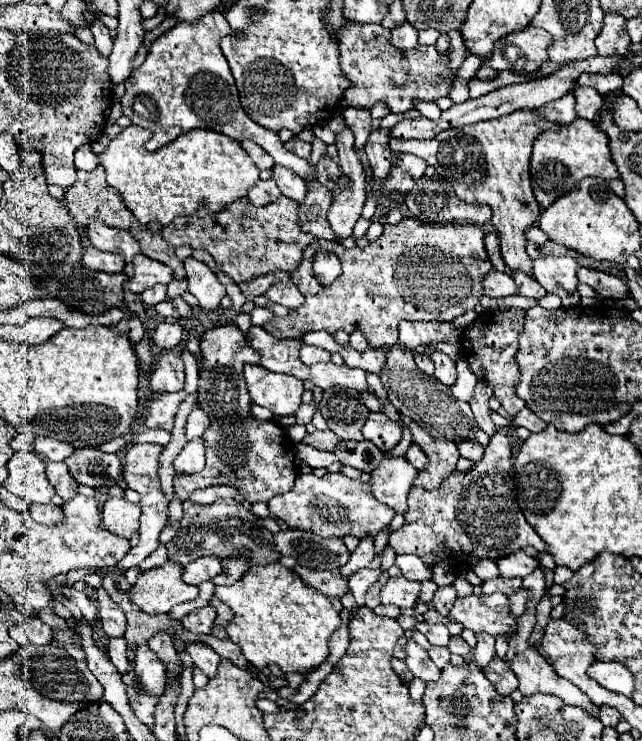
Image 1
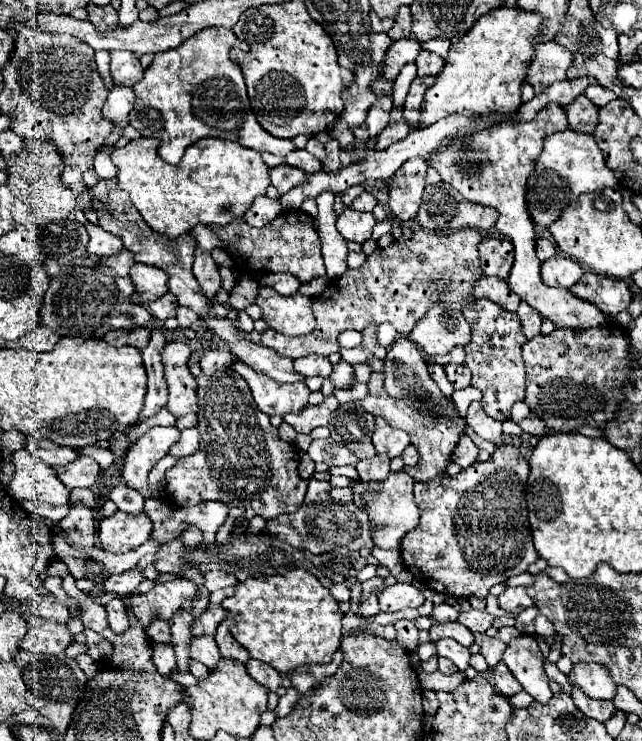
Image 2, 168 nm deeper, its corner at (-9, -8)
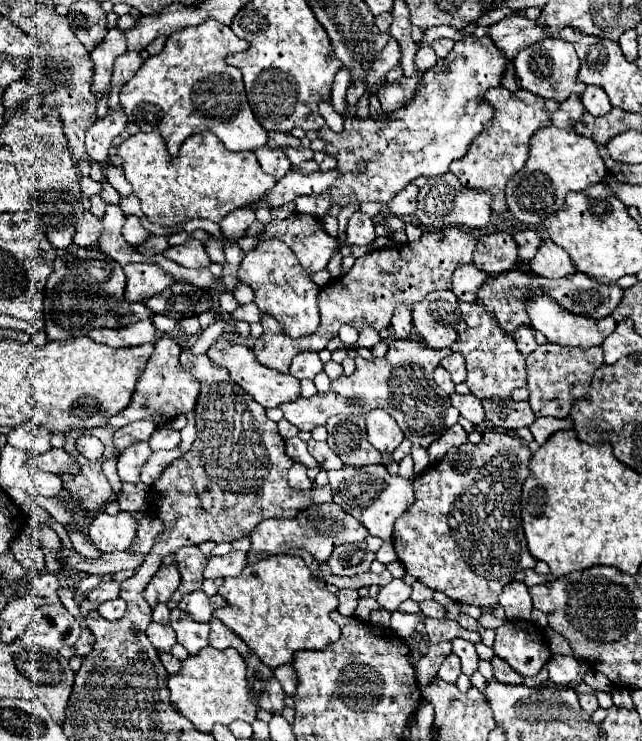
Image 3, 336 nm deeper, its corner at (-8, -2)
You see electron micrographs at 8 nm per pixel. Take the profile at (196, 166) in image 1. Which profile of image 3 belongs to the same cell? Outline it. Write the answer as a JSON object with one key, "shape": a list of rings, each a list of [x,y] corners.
{"shape":[[[137,132],[121,142],[119,156],[123,158],[125,178],[131,182],[135,196],[141,202],[143,214],[147,216],[149,222],[155,222],[161,226],[177,226],[177,224],[193,220],[193,218],[207,218],[211,222],[221,222],[231,210],[257,202],[277,182],[275,176],[269,176],[267,172],[263,172],[263,168],[259,166],[253,152],[249,152],[249,150],[231,152],[221,144],[221,140],[217,136],[213,136],[213,132],[195,134],[189,140],[185,140],[179,150],[179,156],[169,156],[159,132],[153,132],[153,134]]]}

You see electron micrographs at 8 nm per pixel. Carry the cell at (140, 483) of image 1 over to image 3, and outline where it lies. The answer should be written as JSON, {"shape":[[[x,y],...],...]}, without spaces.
{"shape":[[[113,580],[101,582],[101,584],[99,584],[95,590],[91,590],[89,596],[87,596],[87,600],[91,600],[95,606],[97,606],[97,604],[103,604],[103,602],[107,602],[107,600],[115,600],[115,598],[119,598],[119,582],[113,582]]]}

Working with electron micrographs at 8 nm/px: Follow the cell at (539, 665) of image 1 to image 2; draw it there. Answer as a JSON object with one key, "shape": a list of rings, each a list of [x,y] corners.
{"shape":[[[534,636],[514,638],[506,648],[502,660],[534,700],[550,702],[552,690],[542,668],[542,652],[538,640]]]}

